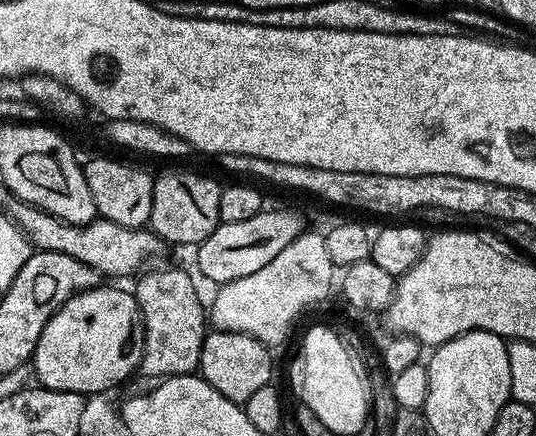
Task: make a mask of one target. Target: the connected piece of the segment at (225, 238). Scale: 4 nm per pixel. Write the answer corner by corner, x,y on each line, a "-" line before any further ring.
284,207
278,208
277,211
271,211
271,209
259,211
246,221
221,223
214,229
214,233
210,233
210,237
203,239
195,248
196,263
200,266
201,273
212,282
212,285
238,281
238,277
250,277
250,273
258,273
258,269
270,265
270,261
274,261
274,257
278,257
278,253
282,253
282,249
286,249
286,245
290,245
290,241
297,239
305,227
304,219
298,212
287,211

